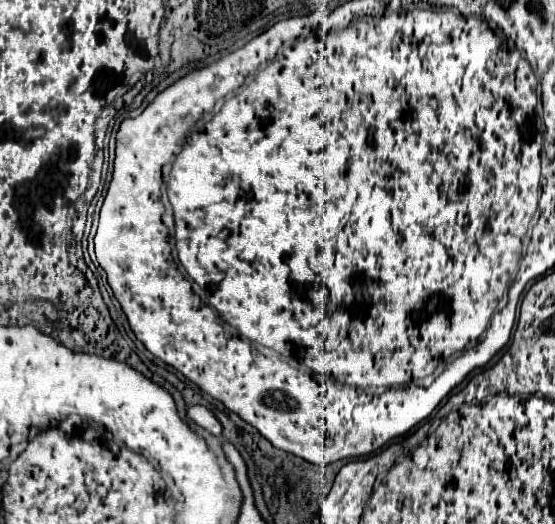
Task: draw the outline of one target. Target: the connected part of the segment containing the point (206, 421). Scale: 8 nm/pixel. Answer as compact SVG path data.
M191 406L191 408L189 408L189 418L195 420L199 426L203 426L205 430L209 430L209 432L215 434L215 436L221 436L221 434L223 434L221 422L219 422L219 420L215 418L215 414L213 414L209 408L205 408L205 406Z

